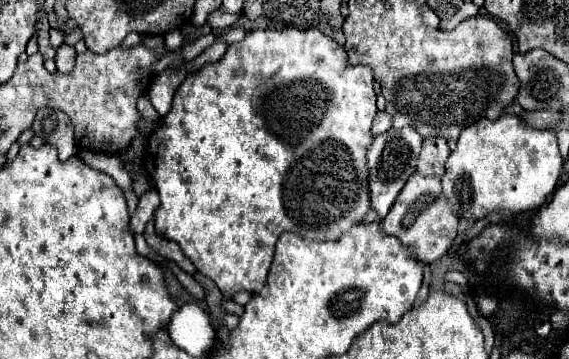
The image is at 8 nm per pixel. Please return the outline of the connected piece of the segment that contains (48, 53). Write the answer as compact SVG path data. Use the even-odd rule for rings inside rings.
M39 30L39 32L37 32L37 38L39 38L39 52L43 54L43 58L45 58L45 60L55 58L55 48L49 44L49 32Z

